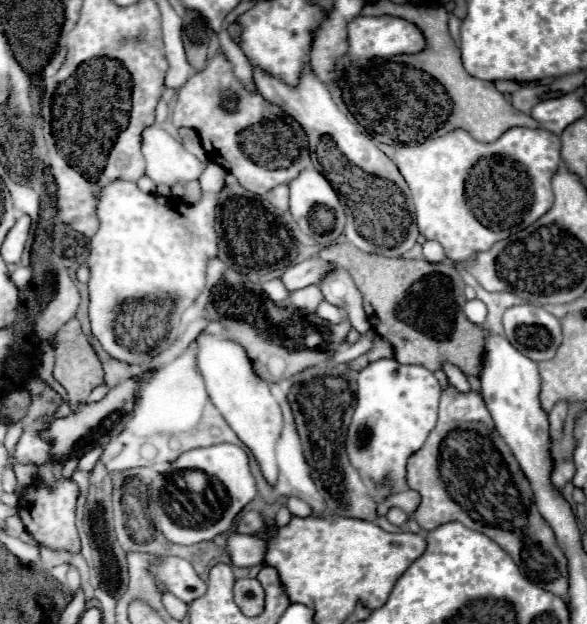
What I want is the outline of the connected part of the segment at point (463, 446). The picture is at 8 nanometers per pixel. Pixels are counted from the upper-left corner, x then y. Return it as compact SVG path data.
M454 386L442 392L434 430L426 444L408 458L408 486L422 496L414 520L424 530L436 530L454 518L466 528L486 534L512 556L530 582L556 596L564 596L568 590L566 556L552 528L536 510L530 482L490 420L480 394L460 394Z

